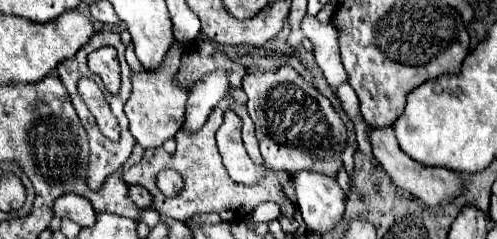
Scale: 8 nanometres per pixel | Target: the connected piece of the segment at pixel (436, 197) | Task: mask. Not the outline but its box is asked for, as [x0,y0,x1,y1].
[370,128,464,206]

